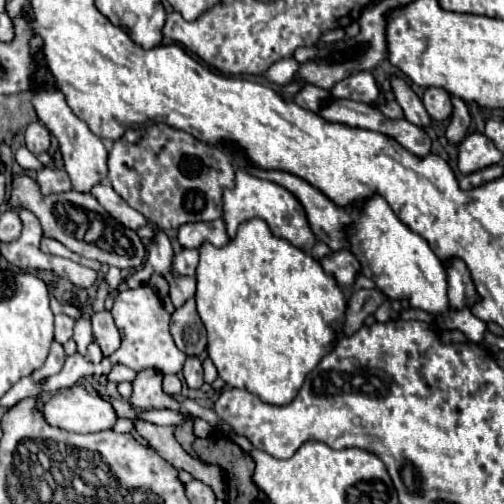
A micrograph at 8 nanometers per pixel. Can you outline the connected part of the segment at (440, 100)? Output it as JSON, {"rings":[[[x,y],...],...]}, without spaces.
{"rings":[[[427,88],[423,94],[423,106],[429,112],[429,116],[433,120],[447,120],[453,112],[453,104],[451,104],[451,94],[443,88]]]}

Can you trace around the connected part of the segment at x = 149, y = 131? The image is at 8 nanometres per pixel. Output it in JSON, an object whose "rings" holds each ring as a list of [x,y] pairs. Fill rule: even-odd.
{"rings":[[[165,124],[129,128],[113,142],[107,166],[113,190],[161,230],[221,218],[221,194],[235,182],[235,168],[225,152]]]}

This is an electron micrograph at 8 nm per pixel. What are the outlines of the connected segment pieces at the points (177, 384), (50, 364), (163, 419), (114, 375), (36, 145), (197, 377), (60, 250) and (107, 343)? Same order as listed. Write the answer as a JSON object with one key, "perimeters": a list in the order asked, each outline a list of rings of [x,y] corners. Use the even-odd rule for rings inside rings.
{"perimeters":[[[[165,374],[163,376],[163,390],[167,392],[167,394],[173,394],[173,396],[179,396],[181,394],[181,380],[179,380],[179,376],[177,374]]],[[[53,342],[53,344],[51,344],[51,352],[49,352],[49,356],[47,356],[45,366],[43,366],[43,368],[39,368],[39,370],[35,370],[35,372],[31,374],[31,378],[33,378],[35,382],[41,382],[43,378],[49,378],[49,376],[57,374],[57,372],[63,368],[63,362],[65,362],[63,346],[61,346],[59,342]]],[[[149,410],[149,412],[137,412],[139,418],[153,422],[153,424],[161,424],[161,426],[182,425],[185,423],[185,413],[173,410]]],[[[115,366],[111,370],[111,374],[109,374],[109,380],[115,382],[115,384],[119,384],[119,382],[133,382],[135,378],[137,378],[137,372],[127,368],[127,366]]],[[[41,122],[29,124],[27,126],[27,134],[25,134],[25,142],[27,142],[27,148],[37,156],[37,154],[49,150],[49,146],[51,146],[51,132]]],[[[187,356],[183,376],[189,388],[199,388],[203,384],[203,368],[201,368],[201,358],[199,356]]],[[[43,236],[43,238],[41,238],[41,250],[43,250],[43,252],[49,252],[49,254],[53,254],[53,256],[63,256],[63,258],[71,258],[71,260],[75,260],[75,262],[83,262],[83,258],[81,258],[79,254],[71,252],[65,244],[61,244],[59,240],[49,238],[49,236]]],[[[103,310],[103,312],[93,314],[93,336],[95,336],[95,342],[99,344],[103,356],[109,356],[119,348],[121,336],[113,324],[111,312]]]]}

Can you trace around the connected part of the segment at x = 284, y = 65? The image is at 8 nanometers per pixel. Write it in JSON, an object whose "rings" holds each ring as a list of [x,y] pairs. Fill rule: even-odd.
{"rings":[[[283,58],[283,60],[275,62],[269,70],[265,70],[261,76],[273,84],[285,84],[285,82],[293,80],[297,66],[299,66],[299,62],[295,58]]]}

